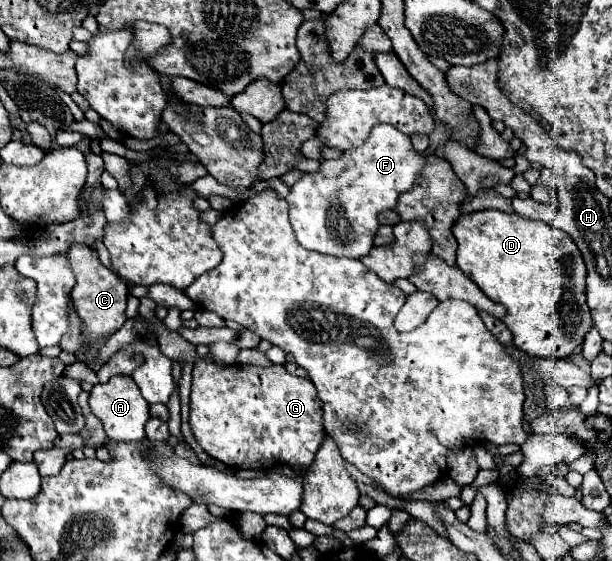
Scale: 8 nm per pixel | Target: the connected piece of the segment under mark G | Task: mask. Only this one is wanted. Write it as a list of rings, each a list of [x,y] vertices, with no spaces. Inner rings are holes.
[[[199,361],[193,367],[193,387],[191,387],[191,413],[189,413],[189,425],[191,431],[197,439],[197,443],[201,445],[201,449],[211,455],[213,459],[225,463],[227,467],[235,467],[235,469],[267,469],[273,467],[277,463],[287,463],[287,465],[301,465],[301,467],[309,467],[319,451],[319,445],[325,439],[325,431],[323,431],[323,419],[321,419],[321,409],[319,409],[319,397],[315,393],[315,387],[311,385],[311,381],[307,377],[295,377],[291,373],[285,371],[283,365],[269,365],[269,367],[255,367],[255,365],[227,365],[227,367],[219,367],[217,363],[207,363],[207,361]]]

